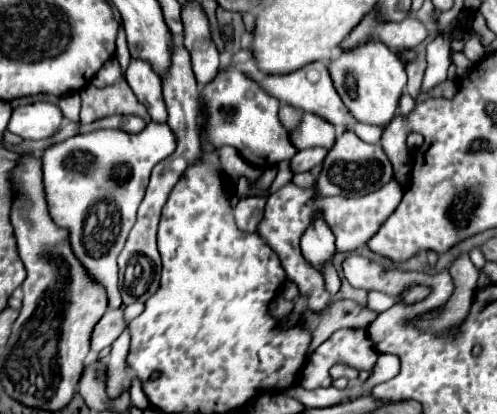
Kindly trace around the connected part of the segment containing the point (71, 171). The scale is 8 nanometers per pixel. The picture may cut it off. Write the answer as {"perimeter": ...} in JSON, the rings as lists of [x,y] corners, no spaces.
{"perimeter":[[[148,122],[142,132],[94,130],[52,144],[42,154],[44,186],[54,222],[70,230],[74,254],[86,270],[106,286],[110,308],[120,308],[118,254],[124,248],[136,210],[144,198],[152,168],[176,150],[176,134],[166,122]]]}

